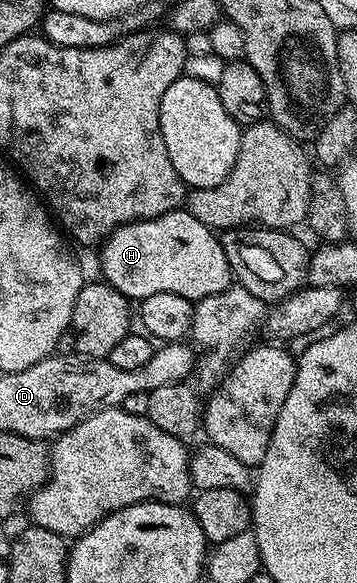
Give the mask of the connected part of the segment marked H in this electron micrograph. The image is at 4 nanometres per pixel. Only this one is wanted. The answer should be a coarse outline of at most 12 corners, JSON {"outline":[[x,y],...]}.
{"outline":[[187,210],[113,229],[99,275],[132,302],[234,280]]}

